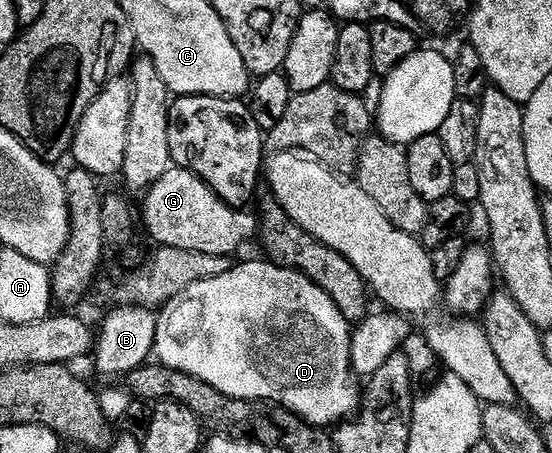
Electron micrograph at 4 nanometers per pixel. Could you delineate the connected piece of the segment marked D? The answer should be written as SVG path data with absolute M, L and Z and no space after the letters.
M268 259L249 260L246 264L234 263L227 274L219 274L219 278L207 278L203 282L195 282L195 286L187 286L183 294L171 298L166 304L161 305L156 313L157 333L155 334L155 356L160 363L167 365L171 370L181 370L183 374L191 374L199 378L199 382L207 382L207 386L215 386L219 394L227 394L231 398L240 400L255 400L258 402L272 402L280 404L288 412L295 413L309 424L314 426L336 426L342 420L356 413L363 395L362 389L357 389L358 377L353 375L353 334L350 321L331 302L331 298L322 288L315 286L315 282L292 268L280 268L279 265Z

